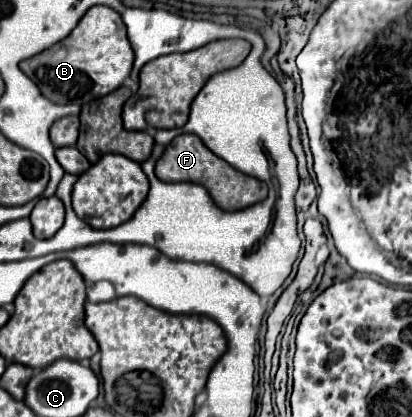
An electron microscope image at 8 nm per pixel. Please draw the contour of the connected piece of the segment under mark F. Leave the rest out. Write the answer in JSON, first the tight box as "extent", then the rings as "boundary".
{"extent":[155,134,267,210],"boundary":[[[181,134],[181,136],[173,138],[171,144],[167,146],[165,154],[157,160],[155,174],[163,182],[195,182],[195,184],[205,186],[207,192],[211,194],[213,202],[223,210],[241,210],[245,206],[257,204],[267,198],[265,182],[235,170],[231,164],[227,164],[225,160],[215,156],[195,134]]]}

